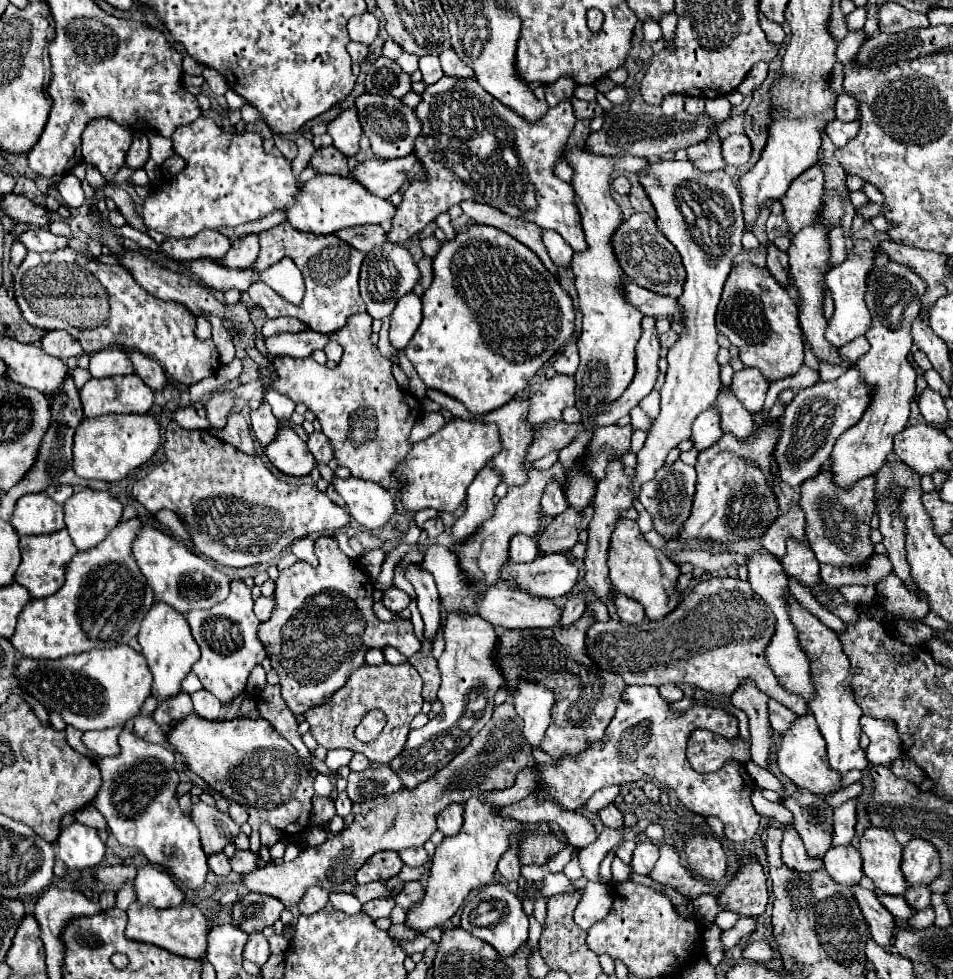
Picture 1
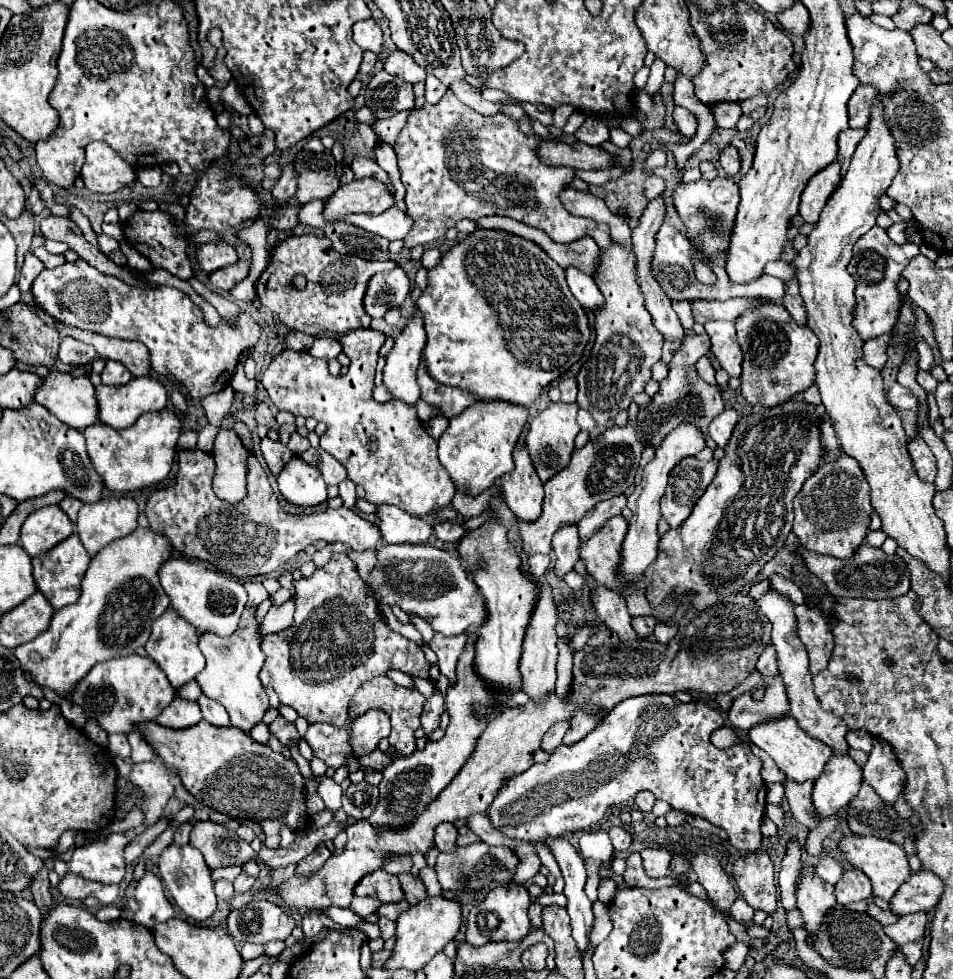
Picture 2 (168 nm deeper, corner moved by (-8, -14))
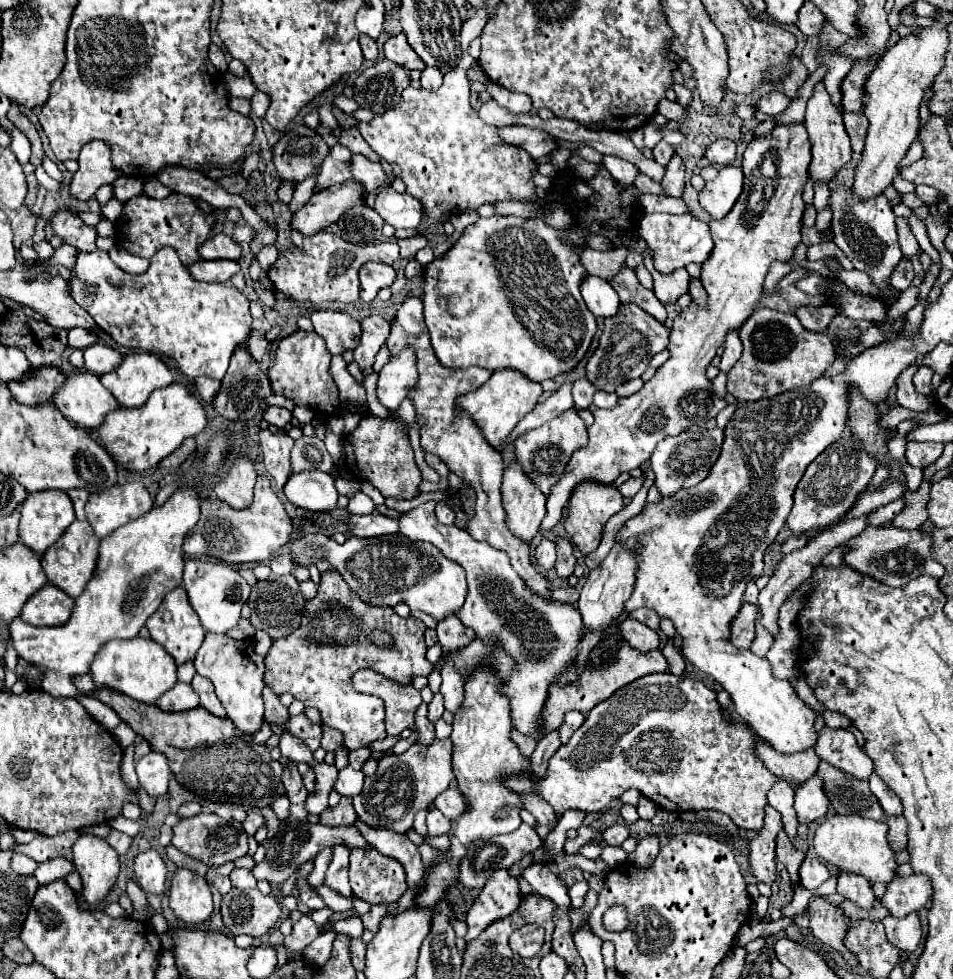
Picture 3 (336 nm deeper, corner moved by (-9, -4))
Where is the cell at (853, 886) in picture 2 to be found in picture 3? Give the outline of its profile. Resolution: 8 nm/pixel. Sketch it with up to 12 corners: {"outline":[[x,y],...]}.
{"outline":[[855,872],[837,876],[837,892],[861,908],[875,900],[871,880]]}

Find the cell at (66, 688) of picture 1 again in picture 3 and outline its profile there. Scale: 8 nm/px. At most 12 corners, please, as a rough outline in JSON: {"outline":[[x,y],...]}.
{"outline":[[151,638],[97,652],[97,686],[155,704],[175,686],[175,660]]}

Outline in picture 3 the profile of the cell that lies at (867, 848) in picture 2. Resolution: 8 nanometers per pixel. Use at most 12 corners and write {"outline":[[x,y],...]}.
{"outline":[[831,816],[815,852],[839,870],[889,884],[897,876],[887,824]]}

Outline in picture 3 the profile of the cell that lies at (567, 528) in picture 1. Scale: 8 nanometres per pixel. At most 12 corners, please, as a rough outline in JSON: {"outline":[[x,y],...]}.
{"outline":[[629,478],[619,486],[621,496],[633,498],[643,478]]}

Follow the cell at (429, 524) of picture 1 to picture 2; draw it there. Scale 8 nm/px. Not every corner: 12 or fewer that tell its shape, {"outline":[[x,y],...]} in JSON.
{"outline":[[438,522],[434,532],[444,542],[458,542],[466,534],[460,524]]}

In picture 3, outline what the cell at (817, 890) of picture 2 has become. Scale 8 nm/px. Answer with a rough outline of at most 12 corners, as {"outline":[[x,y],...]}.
{"outline":[[823,896],[809,900],[811,934],[843,952],[843,910]]}

